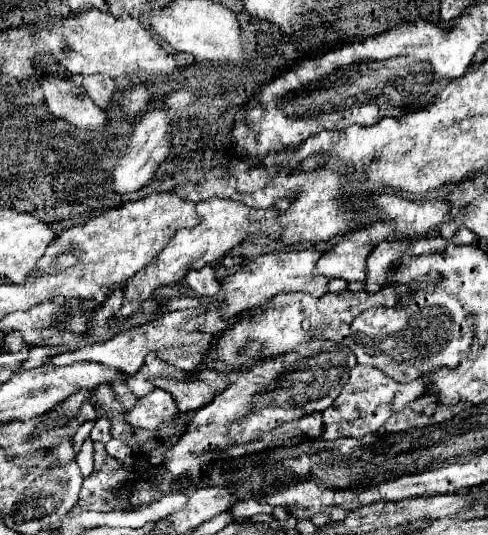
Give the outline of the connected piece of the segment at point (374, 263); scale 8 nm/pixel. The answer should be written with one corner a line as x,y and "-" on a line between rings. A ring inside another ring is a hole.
382,240
366,258
366,280
364,290
374,294
384,288
390,278
392,264
408,252
408,240

